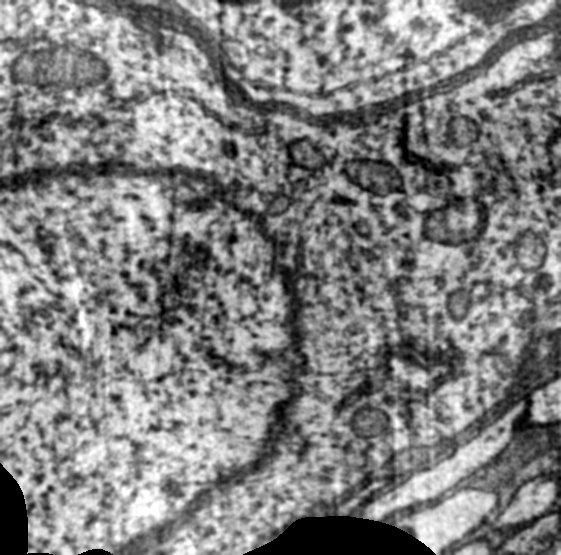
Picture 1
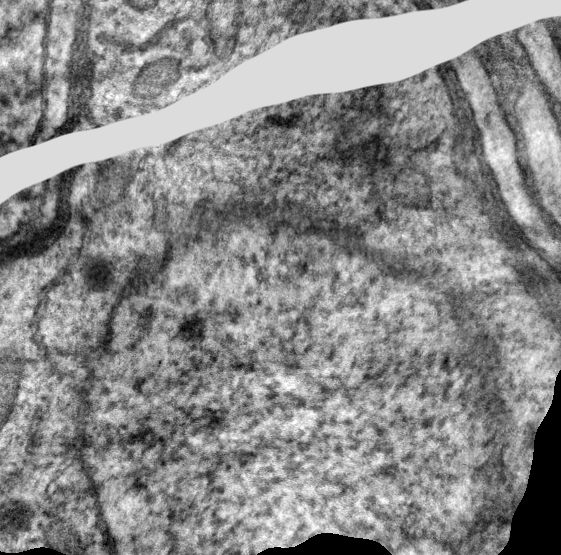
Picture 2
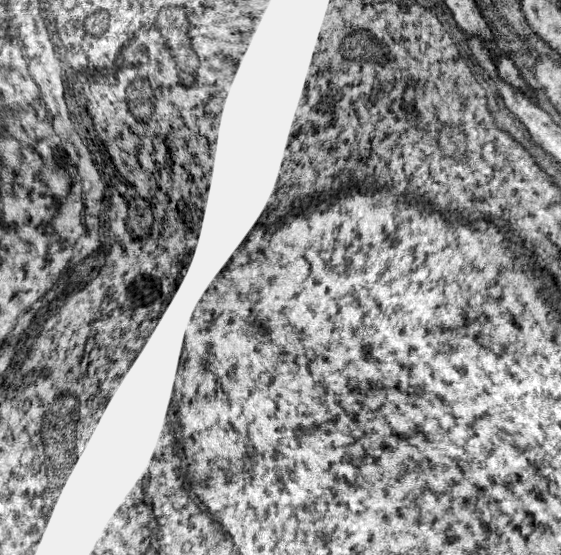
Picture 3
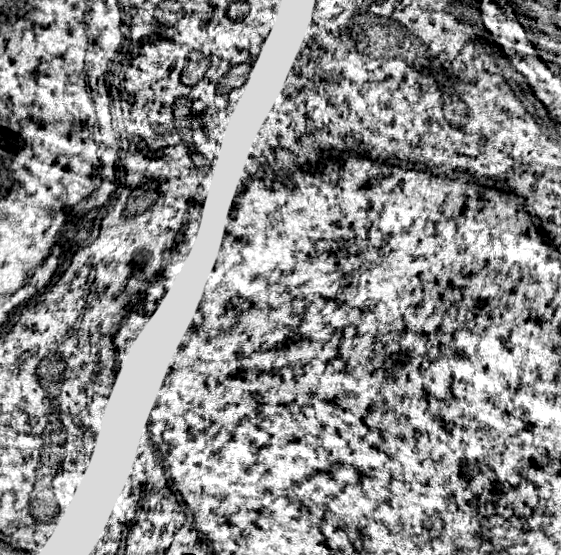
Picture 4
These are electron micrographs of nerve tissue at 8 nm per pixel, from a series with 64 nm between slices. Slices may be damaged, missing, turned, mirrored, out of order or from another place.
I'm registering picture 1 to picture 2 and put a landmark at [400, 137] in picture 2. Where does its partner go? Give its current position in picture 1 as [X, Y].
[413, 404]

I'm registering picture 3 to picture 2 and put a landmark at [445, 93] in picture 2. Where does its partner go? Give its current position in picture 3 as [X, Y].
[462, 63]

